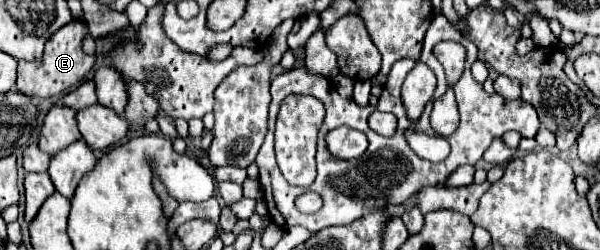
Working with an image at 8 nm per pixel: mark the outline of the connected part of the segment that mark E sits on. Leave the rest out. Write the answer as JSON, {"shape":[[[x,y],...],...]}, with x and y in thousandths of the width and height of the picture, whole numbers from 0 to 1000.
{"shape":[[[127,72],[117,96],[103,104],[77,168],[77,200],[73,200],[70,240],[30,248],[27,360],[43,368],[50,384],[63,384],[63,392],[83,392],[83,384],[97,384],[97,376],[117,360],[120,344],[133,336],[137,320],[143,320],[143,304],[153,288],[153,272],[160,256],[160,216],[143,216],[137,200],[137,168],[140,168],[143,136],[147,136],[143,96]]]}

